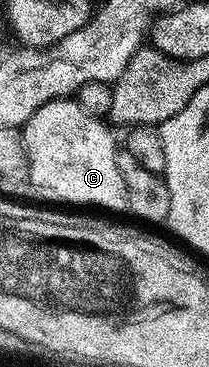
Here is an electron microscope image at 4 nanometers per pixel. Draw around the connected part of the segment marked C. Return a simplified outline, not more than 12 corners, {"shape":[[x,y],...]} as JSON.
{"shape":[[72,97],[22,128],[30,183],[127,212],[118,139]]}

